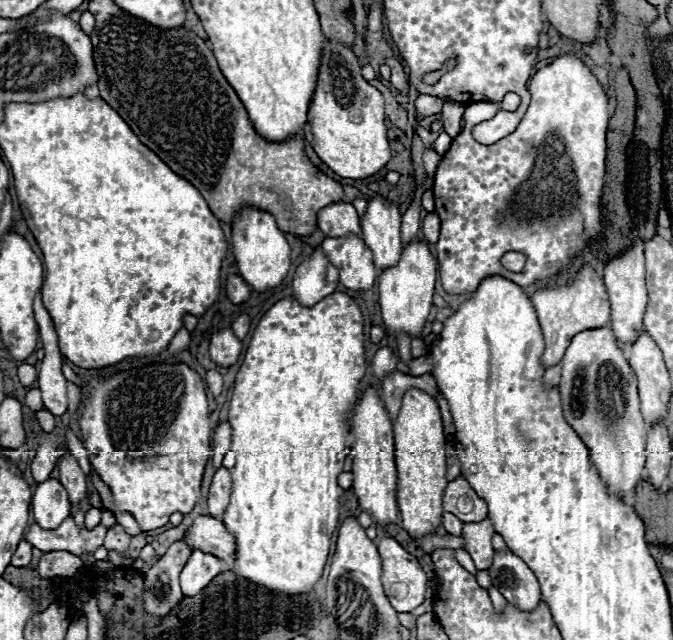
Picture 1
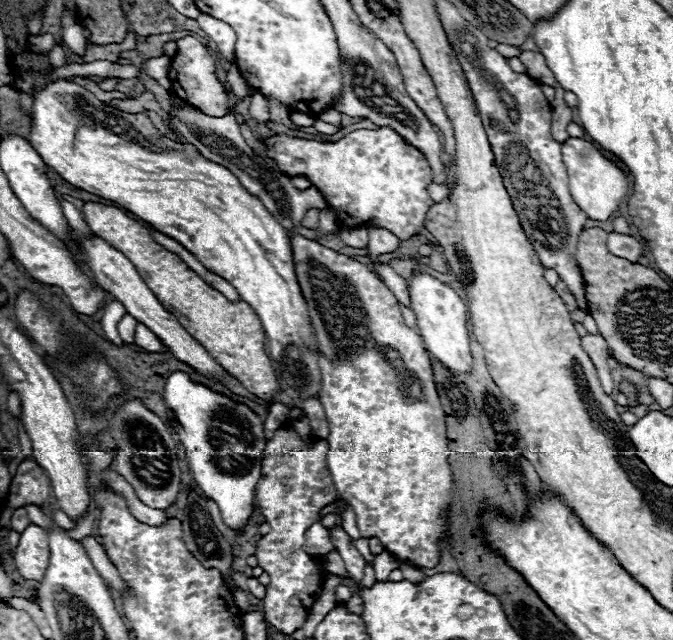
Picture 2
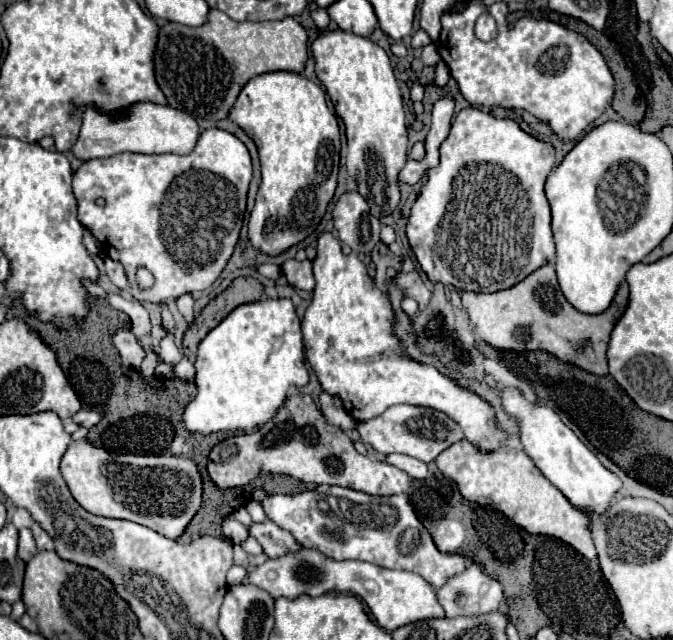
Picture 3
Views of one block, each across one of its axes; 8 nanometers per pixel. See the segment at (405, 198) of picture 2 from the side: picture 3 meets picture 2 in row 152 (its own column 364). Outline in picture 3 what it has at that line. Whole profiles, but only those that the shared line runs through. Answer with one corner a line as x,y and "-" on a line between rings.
330,232
318,238
314,266
314,298
302,318
302,338
306,360
318,376
324,392
342,400
344,410
356,420
372,420
388,406
412,404
434,408
456,420
464,438
480,452
496,452
506,444
508,434
498,426
494,408
476,392
458,386
450,376
432,364
420,364
406,354
404,344
394,334
396,314
386,294
376,288
356,254
344,254
340,240

